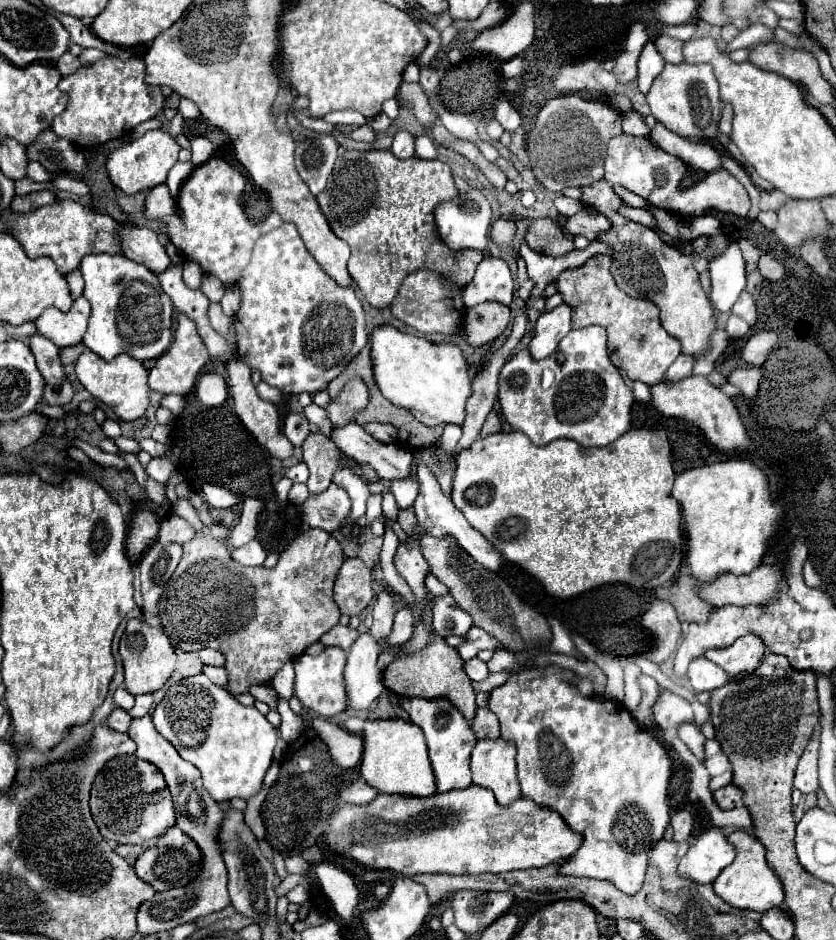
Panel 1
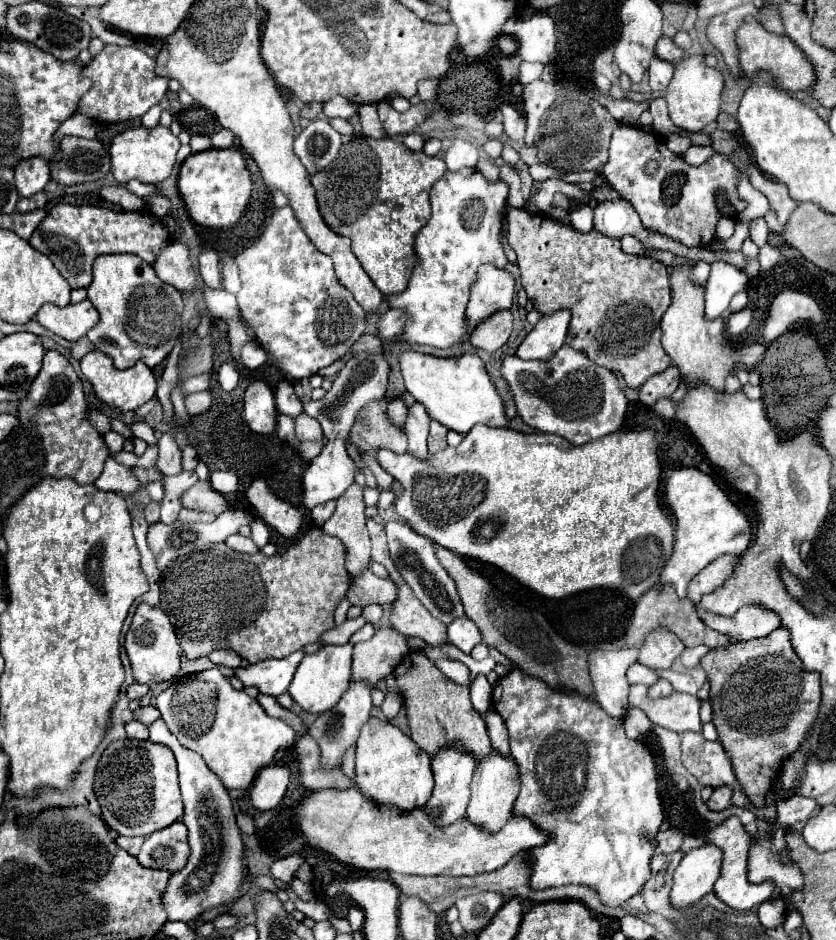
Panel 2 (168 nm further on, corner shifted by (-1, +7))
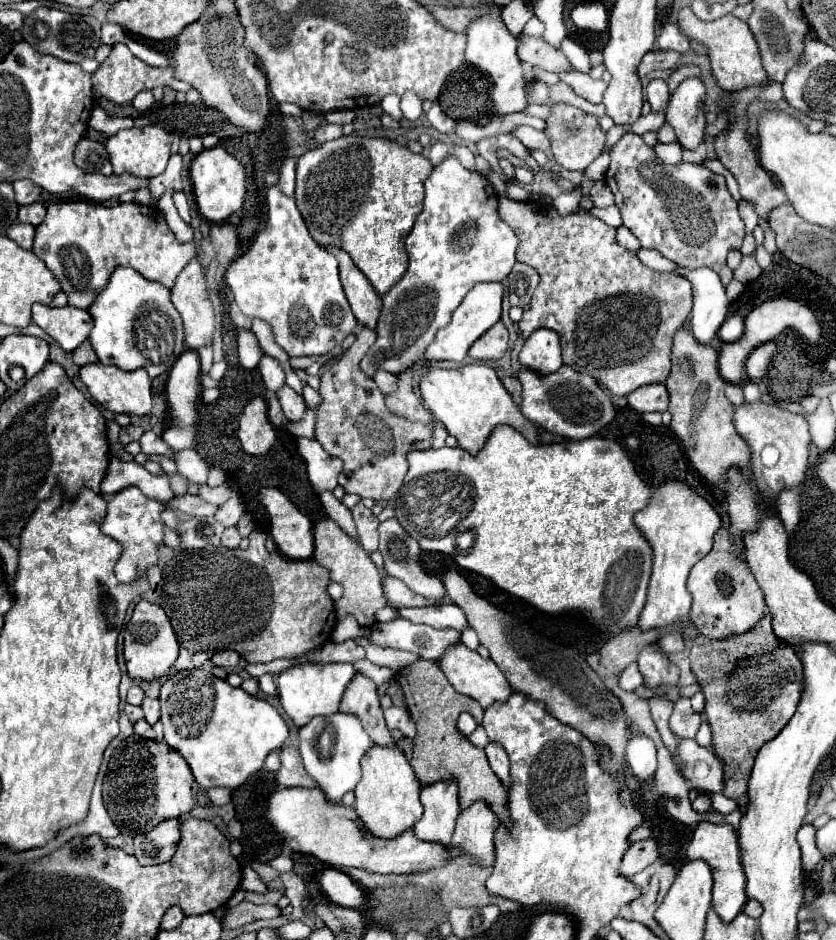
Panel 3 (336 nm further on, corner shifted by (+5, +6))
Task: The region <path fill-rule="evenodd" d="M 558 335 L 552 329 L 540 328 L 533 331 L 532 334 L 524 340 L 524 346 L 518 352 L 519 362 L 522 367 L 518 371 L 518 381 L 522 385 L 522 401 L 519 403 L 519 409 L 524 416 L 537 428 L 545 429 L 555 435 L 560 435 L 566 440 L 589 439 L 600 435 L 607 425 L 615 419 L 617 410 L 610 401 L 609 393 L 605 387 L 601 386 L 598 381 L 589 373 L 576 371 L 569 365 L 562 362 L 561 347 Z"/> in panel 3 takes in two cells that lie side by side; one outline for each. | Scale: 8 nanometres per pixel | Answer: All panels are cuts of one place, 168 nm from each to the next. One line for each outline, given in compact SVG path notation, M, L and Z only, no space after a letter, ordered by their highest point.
M540 328L533 331L532 334L524 340L524 346L518 352L519 362L524 368L534 369L537 373L542 373L543 376L549 376L549 373L557 372L557 369L562 368L562 354L558 335L552 329Z
M562 364L562 368L549 373L549 376L543 376L534 369L522 366L517 378L522 385L522 401L519 403L519 409L524 418L537 425L538 429L545 429L566 440L589 439L600 435L617 414L605 387L595 381L589 373L576 371L569 365Z

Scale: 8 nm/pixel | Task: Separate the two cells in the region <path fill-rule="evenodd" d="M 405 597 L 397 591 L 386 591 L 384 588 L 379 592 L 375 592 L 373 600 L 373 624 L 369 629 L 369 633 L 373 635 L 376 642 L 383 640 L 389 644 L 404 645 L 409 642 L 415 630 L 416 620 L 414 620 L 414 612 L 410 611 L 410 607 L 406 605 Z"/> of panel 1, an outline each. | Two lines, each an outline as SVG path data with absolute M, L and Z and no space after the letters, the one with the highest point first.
M384 588L379 592L375 592L373 600L373 624L369 629L369 633L373 635L376 642L386 641L391 632L395 615L399 609L407 606L405 597L397 591L386 591Z
M409 606L402 607L395 615L394 623L386 643L389 646L407 644L413 635L415 625L414 612L410 611Z

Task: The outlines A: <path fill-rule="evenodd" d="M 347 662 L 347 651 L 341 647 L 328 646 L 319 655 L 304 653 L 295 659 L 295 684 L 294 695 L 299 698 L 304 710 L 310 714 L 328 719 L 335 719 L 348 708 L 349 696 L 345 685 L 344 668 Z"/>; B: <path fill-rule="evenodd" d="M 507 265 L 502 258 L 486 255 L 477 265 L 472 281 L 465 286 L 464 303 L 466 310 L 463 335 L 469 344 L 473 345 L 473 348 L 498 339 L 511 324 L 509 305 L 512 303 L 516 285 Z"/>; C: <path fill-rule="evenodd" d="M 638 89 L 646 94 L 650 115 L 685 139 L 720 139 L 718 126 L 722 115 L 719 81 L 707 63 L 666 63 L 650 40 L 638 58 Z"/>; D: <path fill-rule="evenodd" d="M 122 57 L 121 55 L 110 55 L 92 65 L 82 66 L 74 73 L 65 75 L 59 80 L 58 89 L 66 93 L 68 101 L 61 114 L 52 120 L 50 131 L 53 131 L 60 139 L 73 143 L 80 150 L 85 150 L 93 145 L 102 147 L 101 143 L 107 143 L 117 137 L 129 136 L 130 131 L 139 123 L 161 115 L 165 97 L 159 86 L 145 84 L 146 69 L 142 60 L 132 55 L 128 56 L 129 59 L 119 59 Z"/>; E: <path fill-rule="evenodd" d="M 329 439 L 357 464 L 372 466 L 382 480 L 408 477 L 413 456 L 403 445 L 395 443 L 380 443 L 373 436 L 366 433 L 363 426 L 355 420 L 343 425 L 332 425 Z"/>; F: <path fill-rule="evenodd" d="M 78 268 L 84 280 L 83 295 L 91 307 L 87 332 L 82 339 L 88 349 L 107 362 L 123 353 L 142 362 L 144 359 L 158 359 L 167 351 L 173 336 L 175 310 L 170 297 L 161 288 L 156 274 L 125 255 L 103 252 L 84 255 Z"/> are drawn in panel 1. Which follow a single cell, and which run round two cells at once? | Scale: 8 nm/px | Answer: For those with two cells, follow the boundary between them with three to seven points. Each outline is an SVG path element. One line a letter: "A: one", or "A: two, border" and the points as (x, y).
A: one
B: two, border (508, 306), (497, 300), (484, 300), (466, 308)
C: two, border (665, 62), (651, 81), (646, 93)
D: one
E: one
F: one

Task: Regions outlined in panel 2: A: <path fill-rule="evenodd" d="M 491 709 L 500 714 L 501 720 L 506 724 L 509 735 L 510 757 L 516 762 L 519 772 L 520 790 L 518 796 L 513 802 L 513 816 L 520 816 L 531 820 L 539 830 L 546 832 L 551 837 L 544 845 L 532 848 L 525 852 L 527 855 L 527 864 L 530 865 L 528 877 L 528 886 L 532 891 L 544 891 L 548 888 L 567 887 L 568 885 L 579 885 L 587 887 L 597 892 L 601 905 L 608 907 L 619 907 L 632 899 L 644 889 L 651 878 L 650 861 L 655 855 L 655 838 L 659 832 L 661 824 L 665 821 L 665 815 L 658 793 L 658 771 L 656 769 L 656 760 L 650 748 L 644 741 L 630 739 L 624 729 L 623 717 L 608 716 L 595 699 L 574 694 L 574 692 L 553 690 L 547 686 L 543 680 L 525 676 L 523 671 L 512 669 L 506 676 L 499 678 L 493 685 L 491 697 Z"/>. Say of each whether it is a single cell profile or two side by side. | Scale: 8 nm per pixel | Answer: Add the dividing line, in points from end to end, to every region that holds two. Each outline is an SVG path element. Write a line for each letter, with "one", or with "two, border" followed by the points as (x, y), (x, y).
A: one

